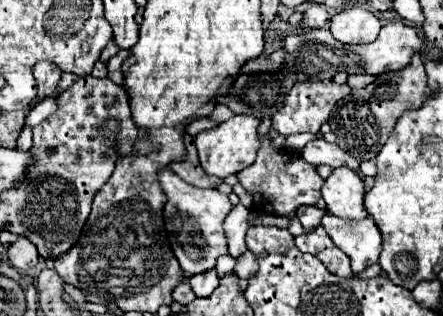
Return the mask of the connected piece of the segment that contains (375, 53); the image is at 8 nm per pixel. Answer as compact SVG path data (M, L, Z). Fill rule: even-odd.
M390 22L382 26L380 36L370 44L342 44L338 42L330 30L320 28L304 28L294 30L288 36L284 36L284 62L278 72L266 72L266 74L238 74L228 90L228 94L218 96L218 104L228 106L234 114L252 114L256 118L272 118L280 106L284 106L284 100L290 92L290 88L296 82L306 80L328 80L334 78L336 72L348 72L348 74L382 74L400 70L408 64L412 52L422 52L424 42L418 38L416 30L402 22Z

